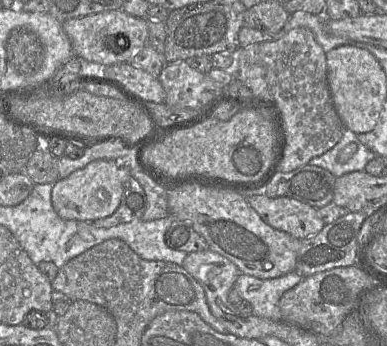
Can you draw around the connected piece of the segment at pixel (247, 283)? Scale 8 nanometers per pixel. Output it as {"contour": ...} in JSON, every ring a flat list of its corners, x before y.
{"contour":[[295,271,270,279,259,279,241,273,234,284,234,289,244,300,252,304,253,315,279,321,282,320,279,308,281,296,296,286,302,278]]}

